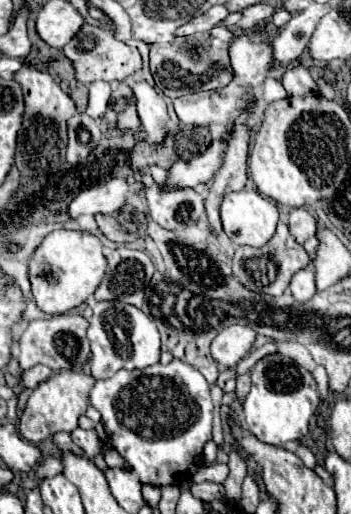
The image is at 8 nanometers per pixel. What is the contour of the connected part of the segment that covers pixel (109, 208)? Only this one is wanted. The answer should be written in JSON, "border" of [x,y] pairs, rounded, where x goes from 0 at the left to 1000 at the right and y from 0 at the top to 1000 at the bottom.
{"border":[[[322,346],[311,354],[282,354],[248,366],[236,366],[231,377],[214,381],[214,389],[197,401],[197,416],[208,424],[231,416],[322,416],[333,405],[345,405],[368,377],[402,377],[413,374],[413,358],[402,354],[368,354],[362,346]]]}

